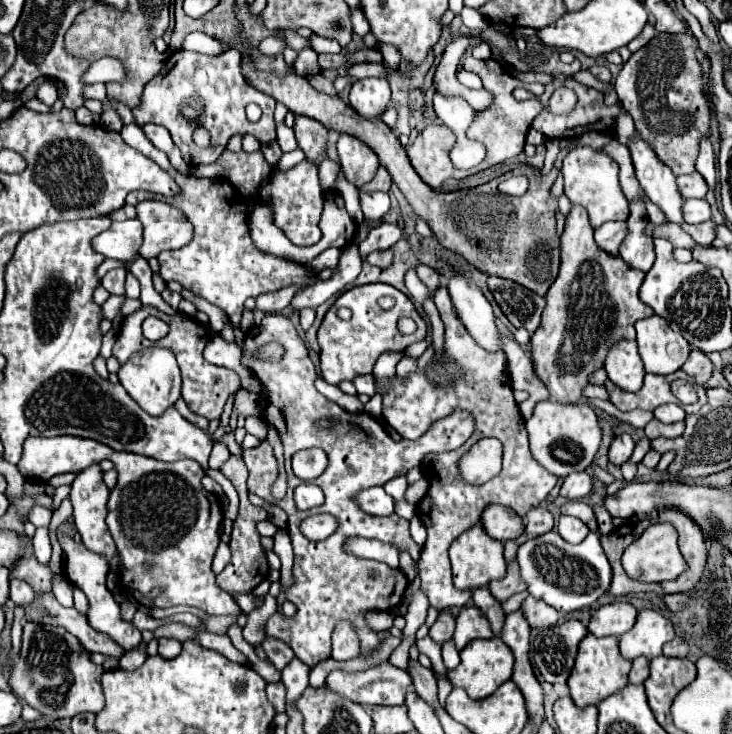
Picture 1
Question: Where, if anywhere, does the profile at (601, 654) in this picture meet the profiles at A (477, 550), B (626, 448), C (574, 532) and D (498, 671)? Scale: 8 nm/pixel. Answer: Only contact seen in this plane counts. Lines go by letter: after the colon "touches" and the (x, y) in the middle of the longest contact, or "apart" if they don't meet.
A: apart
B: apart
C: apart
D: apart

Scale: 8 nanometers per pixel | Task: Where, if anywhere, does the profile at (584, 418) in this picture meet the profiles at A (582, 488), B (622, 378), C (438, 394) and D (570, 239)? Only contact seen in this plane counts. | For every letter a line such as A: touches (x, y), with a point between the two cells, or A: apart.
A: touches (574, 472)
B: apart
C: touches (532, 453)
D: touches (565, 402)

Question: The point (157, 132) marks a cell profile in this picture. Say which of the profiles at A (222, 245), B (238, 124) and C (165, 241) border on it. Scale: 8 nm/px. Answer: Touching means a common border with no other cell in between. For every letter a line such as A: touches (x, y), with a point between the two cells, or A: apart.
A: touches (164, 152)
B: touches (171, 139)
C: apart

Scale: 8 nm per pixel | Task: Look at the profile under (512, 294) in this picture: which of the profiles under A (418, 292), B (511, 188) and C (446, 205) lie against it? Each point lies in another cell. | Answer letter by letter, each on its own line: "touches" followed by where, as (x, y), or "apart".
A: apart
B: apart
C: touches (518, 284)

